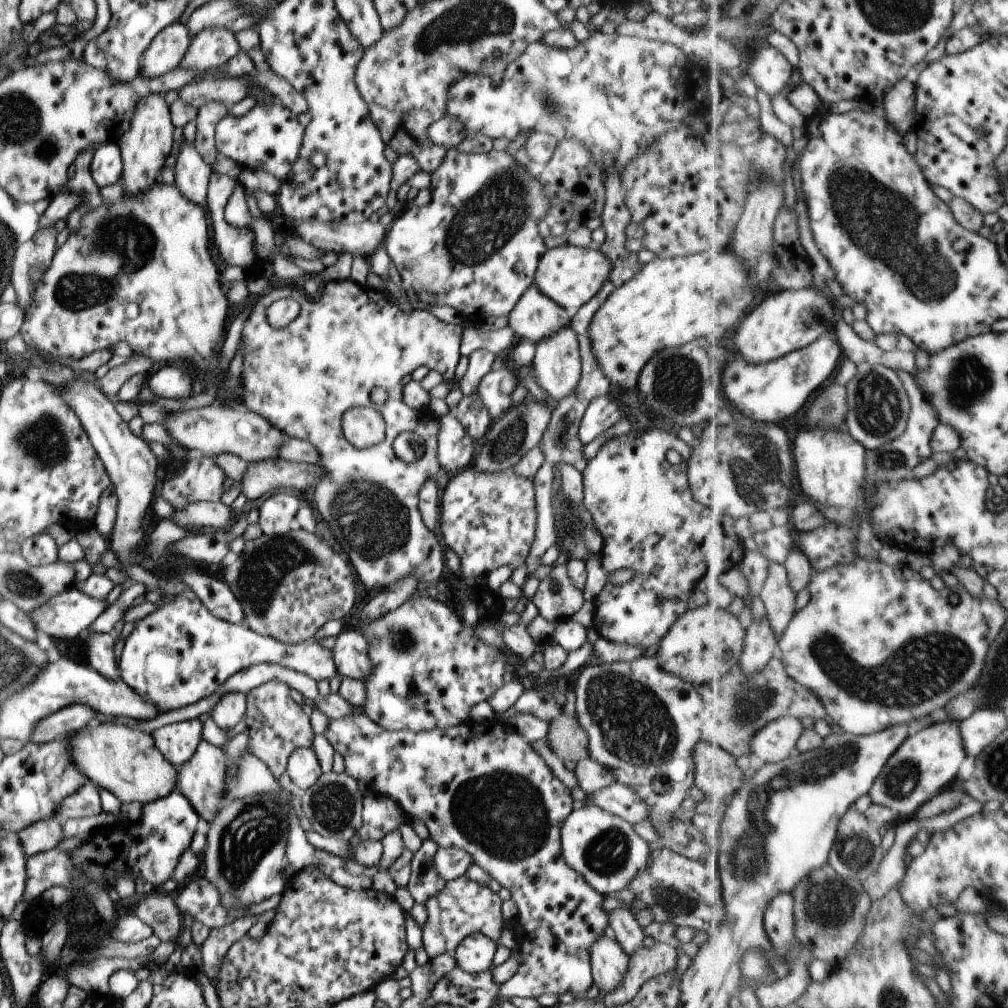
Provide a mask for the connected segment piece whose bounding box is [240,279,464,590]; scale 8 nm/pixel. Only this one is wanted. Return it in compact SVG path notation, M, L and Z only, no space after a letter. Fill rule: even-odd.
M350 279L344 281L328 281L325 284L324 290L322 290L322 294L320 294L320 298L318 298L316 304L314 304L311 298L297 286L291 286L288 288L279 287L277 289L272 288L268 294L257 298L249 318L246 320L246 324L244 324L244 332L242 332L241 336L241 342L243 344L244 351L243 373L241 374L242 377L240 384L242 388L242 402L250 410L257 412L260 414L260 416L266 417L266 420L269 420L286 436L311 442L319 450L319 453L321 454L320 464L322 464L325 474L321 477L320 483L315 486L312 504L314 507L316 507L316 510L320 512L322 518L328 522L328 526L334 530L334 536L336 536L336 540L338 540L338 542L340 542L340 546L342 546L342 548L348 552L348 556L350 556L350 560L352 560L352 564L354 564L354 568L352 568L352 570L356 570L356 576L358 576L358 580L360 580L360 582L362 582L362 584L368 588L368 590L380 590L380 588L386 589L388 586L406 577L416 577L418 582L432 582L432 580L440 580L442 570L445 569L445 555L444 551L442 551L442 546L438 545L438 538L436 535L434 535L434 531L428 529L428 527L424 525L422 517L420 516L420 512L418 511L418 493L420 492L420 488L422 488L422 484L424 484L424 481L428 478L433 479L434 475L441 468L441 464L439 463L437 455L439 422L436 420L436 418L434 418L434 414L432 414L431 411L414 410L403 401L402 378L404 378L406 374L412 374L416 368L422 365L427 366L430 371L435 370L436 372L439 372L443 376L443 382L445 383L447 380L450 380L450 378L453 378L455 376L454 370L461 356L459 348L462 340L463 329L463 326L440 321L430 311L423 309L414 309L411 314L403 314L398 309L396 303L390 302L390 298L387 299L387 296L384 294L384 292L378 289L373 289L372 287L368 287L367 285L362 286L356 284ZM282 299L296 300L296 302L299 302L301 309L294 322L290 322L290 324L288 324L286 328L282 328L282 330L274 330L274 328L272 328L272 326L266 322L266 309L273 302ZM376 386L385 388L388 391L389 398L386 403L374 405L370 399L370 392L372 392L372 388L376 388ZM372 406L380 411L384 417L385 439L380 442L380 444L374 445L373 447L357 449L355 446L352 446L352 444L350 444L350 442L348 442L343 435L341 429L343 414L348 409L353 409L354 407ZM407 430L416 432L416 434L420 434L420 436L424 438L424 442L426 444L424 455L422 458L420 458L420 460L418 460L418 462L414 460L413 464L404 463L404 459L399 459L396 457L396 454L392 449L392 442L394 442L394 438L396 438L400 432Z

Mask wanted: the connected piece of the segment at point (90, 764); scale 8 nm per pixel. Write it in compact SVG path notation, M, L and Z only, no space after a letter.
M97 722L68 736L71 759L100 788L110 790L121 802L140 801L143 805L163 799L177 786L178 768L159 750L151 734L128 724Z

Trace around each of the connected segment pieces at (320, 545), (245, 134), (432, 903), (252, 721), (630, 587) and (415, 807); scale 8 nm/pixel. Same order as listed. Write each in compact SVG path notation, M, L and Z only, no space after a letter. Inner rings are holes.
M302 528L278 536L263 534L255 540L245 542L238 559L225 566L223 578L241 602L245 625L261 635L274 637L288 644L312 639L328 621L342 620L356 602L356 586L348 562L316 535Z
M256 104L243 116L229 112L217 122L215 145L219 152L236 160L242 168L265 170L282 182L298 158L304 131L305 127L298 121L297 114L282 104Z
M465 875L445 881L444 888L425 902L427 920L421 929L423 948L429 958L453 951L464 938L474 933L483 932L498 943L501 929L504 928L502 902L497 892L474 882Z
M271 680L247 692L245 719L249 741L247 750L257 756L270 772L279 779L287 770L290 755L299 748L312 748L315 732L309 716L301 705L290 697L290 687L283 682Z
M652 427L640 435L631 432L614 437L587 462L582 473L583 502L603 538L599 554L603 569L608 575L621 568L634 571L630 582L622 586L606 583L595 598L596 612L592 617L592 627L603 639L644 650L658 646L673 624L688 610L689 596L700 579L720 578L725 572L740 568L746 561L749 552L744 545L743 525L733 516L709 511L692 496L687 475L692 451L692 438L675 436ZM668 450L676 450L680 454L679 464L668 462Z
M346 715L345 717L341 717L338 719L329 719L329 725L324 732L326 738L329 740L330 744L333 746L335 751L338 751L342 758L345 760L345 773L349 774L352 778L358 780L363 780L366 782L370 792L376 792L376 794L386 795L390 797L392 800L395 800L405 812L405 814L410 814L410 816L414 819L420 819L424 824L426 824L426 828L429 830L430 839L432 839L439 847L442 848L450 848L450 847L458 847L463 848L470 854L473 858L473 862L478 864L480 868L483 868L487 874L490 874L493 878L495 878L502 887L508 888L511 892L511 899L514 900L517 906L517 916L514 922L518 923L518 926L522 928L522 936L525 939L520 940L518 945L520 952L522 955L522 963L519 966L517 972L506 982L501 984L500 994L503 996L503 1000L512 999L513 997L522 997L525 999L536 999L538 996L542 996L542 994L564 994L564 992L571 992L572 994L578 994L580 997L584 996L588 989L593 985L593 976L591 973L591 956L590 951L593 947L593 944L604 935L604 930L609 926L609 912L606 911L602 904L604 904L604 896L602 893L599 893L597 890L594 890L590 884L588 884L578 872L576 872L569 864L564 860L562 856L562 847L561 847L561 826L562 823L565 821L565 818L568 818L568 815L574 810L574 799L572 799L572 795L570 795L570 789L567 786L564 786L560 779L550 770L550 763L548 760L548 756L543 756L538 754L532 745L522 736L516 733L516 731L512 730L511 727L507 726L506 724L496 724L496 722L486 722L486 736L484 736L484 724L474 724L474 726L470 726L470 724L462 724L460 726L451 726L445 729L439 729L436 727L435 729L430 729L429 731L420 731L414 732L408 729L402 729L399 731L391 731L385 729L383 726L380 726L377 722L370 720L368 715Z

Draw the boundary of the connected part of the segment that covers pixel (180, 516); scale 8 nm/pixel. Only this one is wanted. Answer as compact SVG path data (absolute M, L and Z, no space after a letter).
M198 501L189 504L183 511L174 510L174 520L180 527L185 524L196 524L196 526L208 526L208 528L224 529L234 517L232 507L218 502Z

